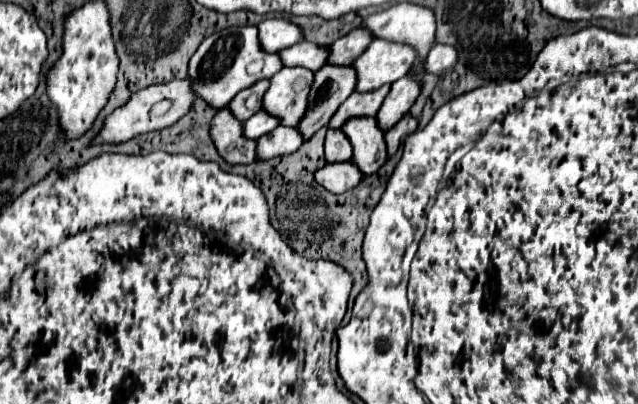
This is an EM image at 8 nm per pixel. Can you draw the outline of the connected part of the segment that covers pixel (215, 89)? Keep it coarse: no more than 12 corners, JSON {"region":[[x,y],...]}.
{"region":[[256,26],[208,36],[190,58],[194,92],[226,108],[282,68]]}

